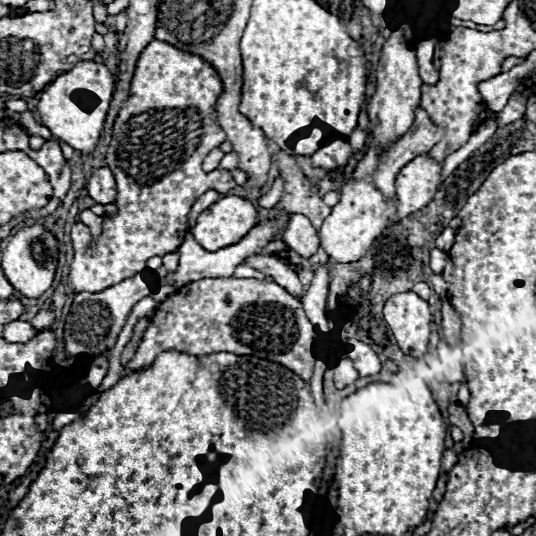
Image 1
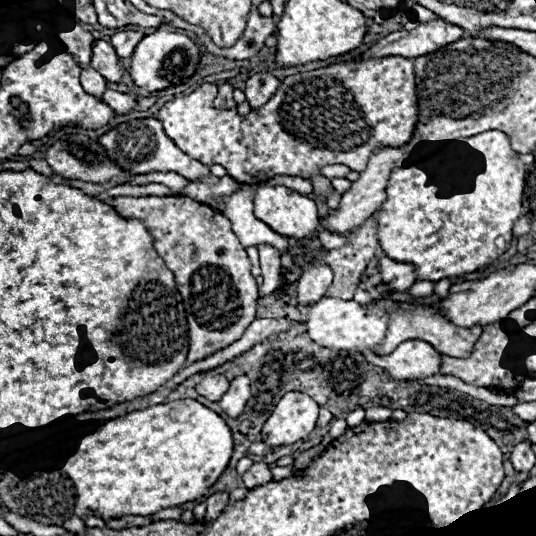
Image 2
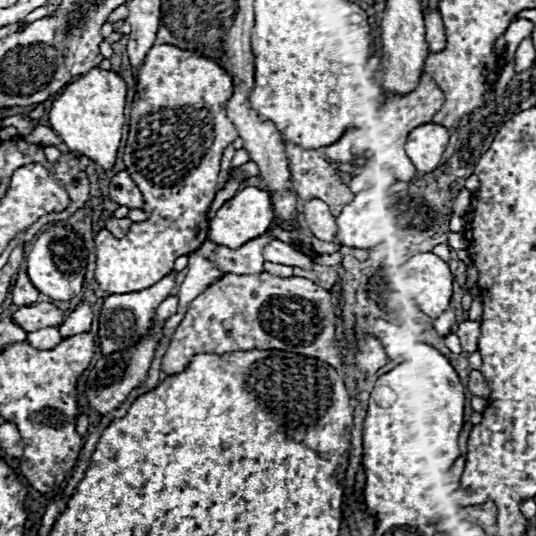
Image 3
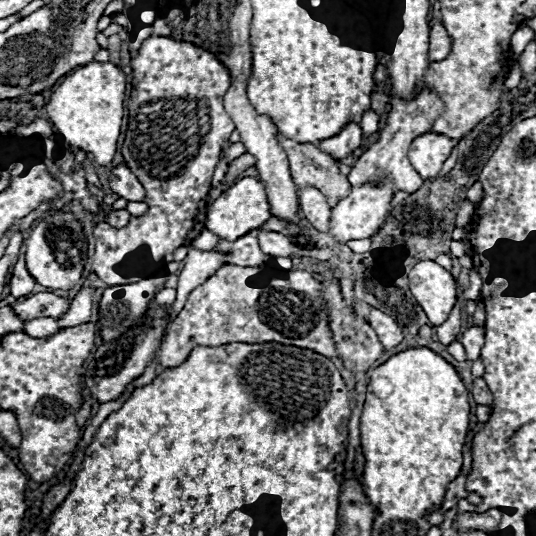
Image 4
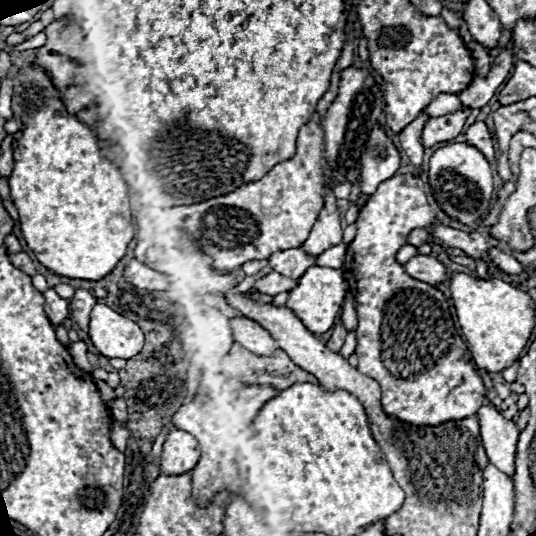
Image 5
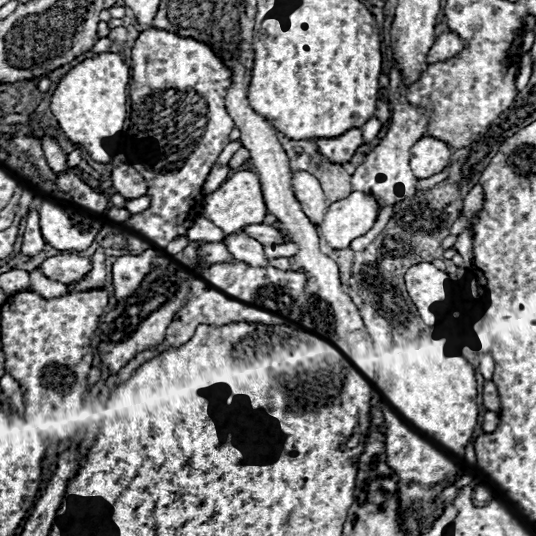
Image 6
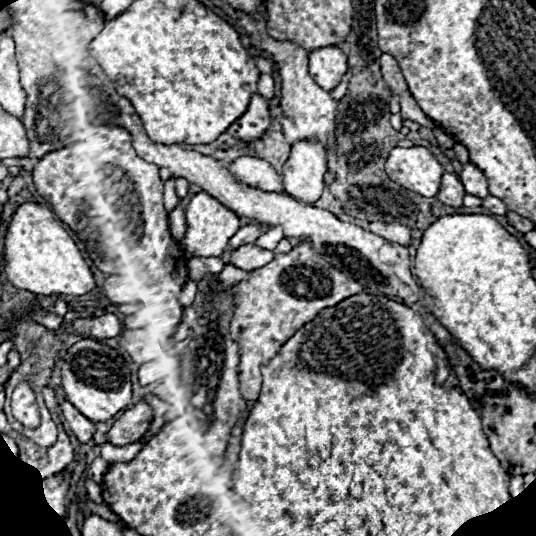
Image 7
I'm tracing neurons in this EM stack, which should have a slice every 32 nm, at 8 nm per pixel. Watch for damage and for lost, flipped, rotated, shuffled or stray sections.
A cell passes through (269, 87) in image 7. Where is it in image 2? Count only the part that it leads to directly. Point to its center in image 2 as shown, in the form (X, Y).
(421, 288)

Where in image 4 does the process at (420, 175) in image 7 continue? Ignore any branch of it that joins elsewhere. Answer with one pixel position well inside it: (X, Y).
(433, 286)

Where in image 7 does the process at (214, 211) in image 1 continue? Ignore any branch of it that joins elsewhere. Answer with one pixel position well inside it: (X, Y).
(211, 227)

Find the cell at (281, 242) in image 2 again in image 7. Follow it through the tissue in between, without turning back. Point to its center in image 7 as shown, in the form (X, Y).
(249, 257)

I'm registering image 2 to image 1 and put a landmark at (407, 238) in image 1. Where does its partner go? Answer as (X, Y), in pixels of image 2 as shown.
(361, 379)

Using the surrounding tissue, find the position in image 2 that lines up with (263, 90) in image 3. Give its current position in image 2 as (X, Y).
(410, 175)

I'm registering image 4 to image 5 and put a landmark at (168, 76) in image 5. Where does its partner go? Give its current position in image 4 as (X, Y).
(272, 474)

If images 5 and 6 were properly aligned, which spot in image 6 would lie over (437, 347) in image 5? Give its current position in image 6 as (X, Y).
(154, 106)

